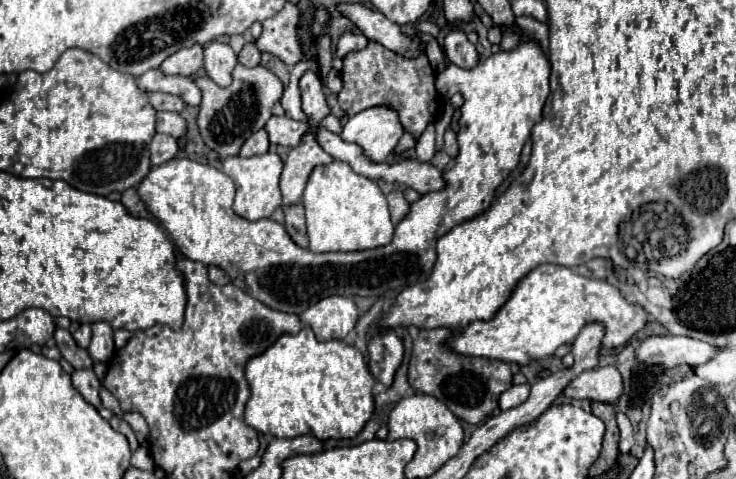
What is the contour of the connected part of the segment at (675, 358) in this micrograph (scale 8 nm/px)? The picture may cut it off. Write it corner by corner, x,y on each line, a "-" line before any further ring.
650,336
636,350
636,360
648,366
656,364
662,368
674,368
682,364
700,366
708,362
716,352
718,348
688,336

